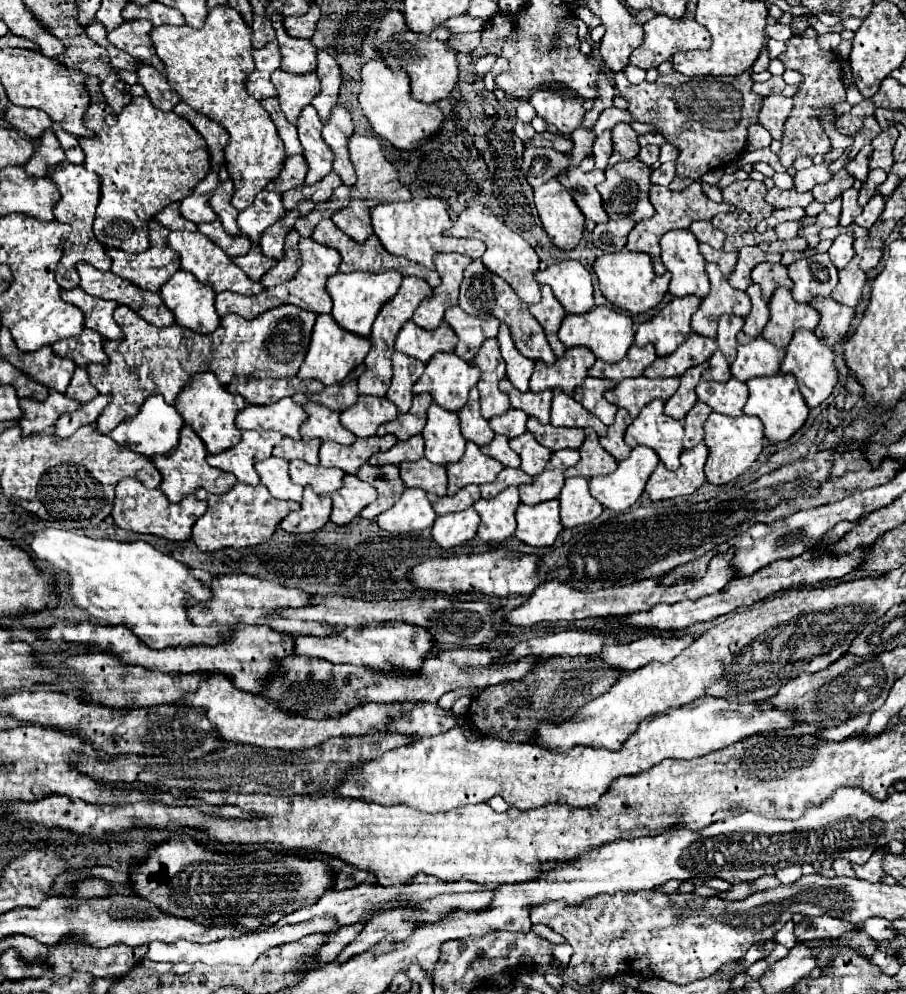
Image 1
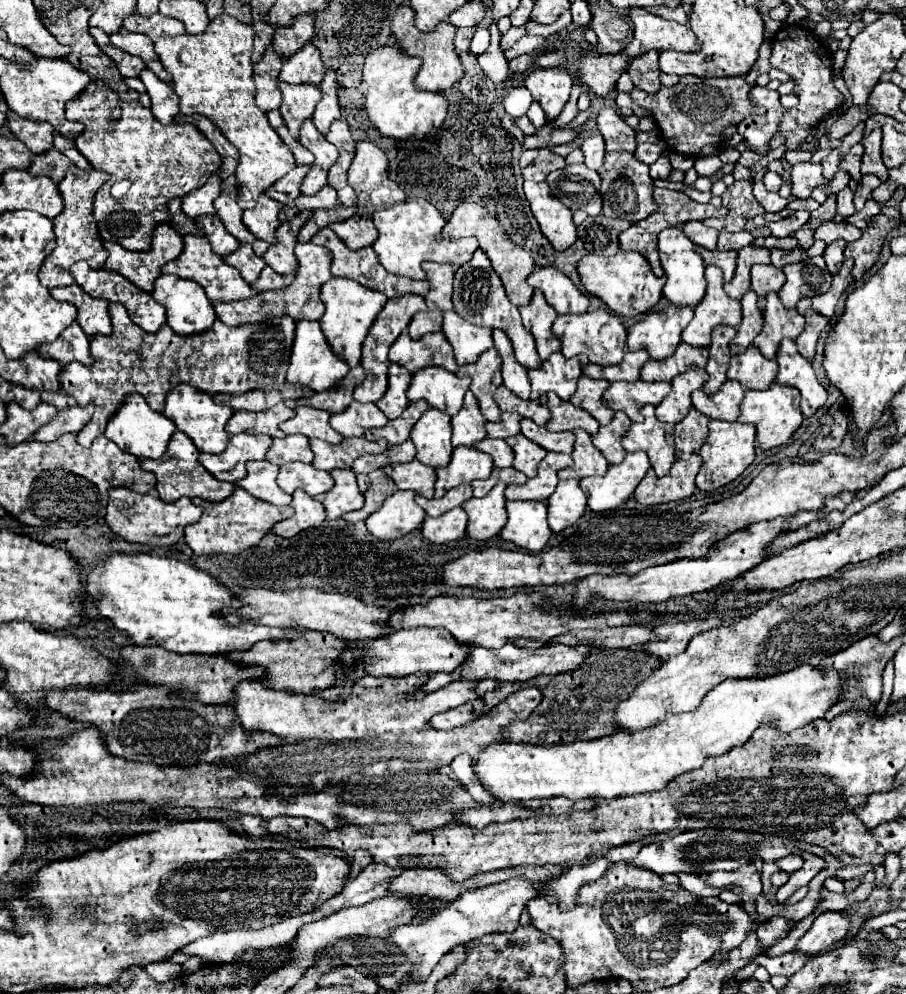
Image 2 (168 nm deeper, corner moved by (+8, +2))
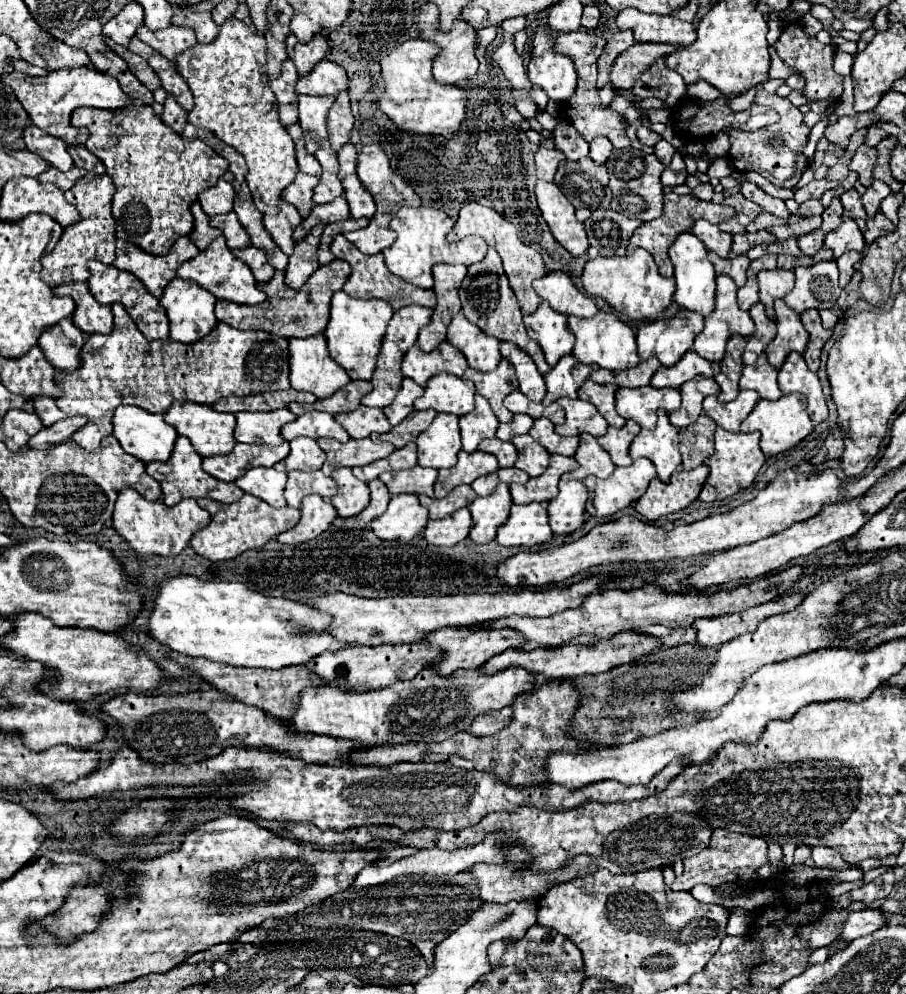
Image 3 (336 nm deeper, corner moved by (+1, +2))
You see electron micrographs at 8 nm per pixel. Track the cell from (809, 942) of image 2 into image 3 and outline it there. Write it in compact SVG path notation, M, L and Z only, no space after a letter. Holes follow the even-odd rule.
M865 909L865 911L853 911L849 913L849 919L843 925L841 937L847 941L853 941L863 935L871 935L877 929L887 927L887 917L883 915L881 909Z

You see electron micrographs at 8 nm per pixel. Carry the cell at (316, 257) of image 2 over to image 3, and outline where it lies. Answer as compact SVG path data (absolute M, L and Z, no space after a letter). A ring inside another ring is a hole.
M335 259L329 265L319 267L293 299L267 299L255 307L237 305L231 301L217 301L215 313L221 323L227 323L233 329L241 329L241 331L261 329L261 331L273 333L277 337L287 337L287 339L291 339L291 337L303 339L303 337L319 335L325 331L325 327L329 323L331 297L333 297L333 293L343 289L349 275L351 275L351 265L347 261Z

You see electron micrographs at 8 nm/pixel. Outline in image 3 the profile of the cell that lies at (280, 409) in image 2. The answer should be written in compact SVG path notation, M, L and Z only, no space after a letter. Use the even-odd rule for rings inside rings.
M275 409L265 413L237 413L235 417L237 417L237 427L235 427L237 443L251 443L251 445L283 443L279 429L285 423L297 419L289 409Z

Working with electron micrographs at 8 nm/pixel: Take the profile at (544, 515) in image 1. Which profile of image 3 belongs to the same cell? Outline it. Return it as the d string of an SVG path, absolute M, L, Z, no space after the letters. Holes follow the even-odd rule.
M541 503L513 505L507 521L497 529L497 543L503 547L533 547L551 541L547 509Z

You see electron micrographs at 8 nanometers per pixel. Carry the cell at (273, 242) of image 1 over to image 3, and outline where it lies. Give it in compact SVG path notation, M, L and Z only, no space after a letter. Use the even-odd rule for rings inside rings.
M317 225L303 241L295 243L295 251L289 257L289 265L285 271L285 283L295 291L299 291L301 285L307 283L311 273L315 273L315 269L319 269L317 249L319 249L323 229L325 229L323 225Z

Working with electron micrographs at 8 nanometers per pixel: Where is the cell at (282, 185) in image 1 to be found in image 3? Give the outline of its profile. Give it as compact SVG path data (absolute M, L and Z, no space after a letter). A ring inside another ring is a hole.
M299 173L297 179L283 191L283 201L295 205L297 211L299 211L299 215L301 215L303 219L309 217L309 213L311 213L311 209L313 209L313 205L315 205L313 199L311 199L311 195L313 195L313 189L315 189L317 183L319 183L317 177Z

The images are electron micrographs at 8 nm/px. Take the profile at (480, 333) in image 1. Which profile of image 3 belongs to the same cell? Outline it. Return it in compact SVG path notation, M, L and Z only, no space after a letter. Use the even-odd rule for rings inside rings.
M457 313L453 317L447 329L447 341L465 355L471 369L491 371L501 361L501 341L491 335L485 335L477 325L467 321L463 313Z

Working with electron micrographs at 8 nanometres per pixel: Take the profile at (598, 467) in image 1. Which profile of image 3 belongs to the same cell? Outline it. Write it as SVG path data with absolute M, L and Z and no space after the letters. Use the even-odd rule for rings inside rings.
M587 433L581 435L581 443L579 443L579 449L575 453L575 459L579 461L579 469L573 471L573 475L571 475L571 471L563 473L563 477L561 477L563 481L585 479L587 475L595 475L595 477L605 479L615 469L609 453L605 453L605 449L597 443L597 439L593 435L587 435Z

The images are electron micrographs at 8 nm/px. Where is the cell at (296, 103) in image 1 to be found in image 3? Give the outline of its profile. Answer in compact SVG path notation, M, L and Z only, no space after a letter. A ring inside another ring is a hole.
M299 95L299 125L305 133L307 151L313 155L319 141L327 137L327 113L335 97L309 97Z

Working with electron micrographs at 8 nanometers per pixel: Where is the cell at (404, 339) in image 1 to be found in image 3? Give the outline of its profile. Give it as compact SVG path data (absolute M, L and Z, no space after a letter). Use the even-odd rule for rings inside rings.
M443 341L431 353L425 353L417 345L413 345L403 359L403 375L423 387L437 373L451 373L461 377L465 369L467 369L467 359L449 341Z

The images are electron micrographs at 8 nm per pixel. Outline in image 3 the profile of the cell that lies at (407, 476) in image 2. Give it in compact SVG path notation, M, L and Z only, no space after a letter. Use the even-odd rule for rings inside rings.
M415 465L407 471L391 471L383 473L379 477L385 487L397 495L397 493L413 493L413 495L427 495L433 497L433 483L437 479L437 469L427 469Z

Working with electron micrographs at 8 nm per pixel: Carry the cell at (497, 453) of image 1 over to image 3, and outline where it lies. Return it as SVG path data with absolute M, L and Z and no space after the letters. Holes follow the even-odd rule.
M497 437L493 439L485 439L479 443L479 451L485 451L485 453L491 453L497 457L499 461L499 467L513 467L515 461L517 461L517 449L513 443L505 443Z

